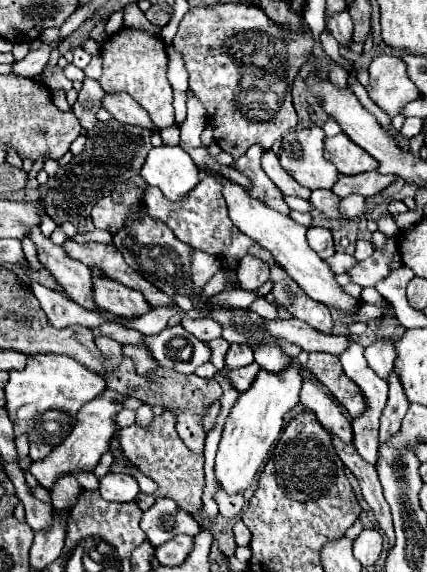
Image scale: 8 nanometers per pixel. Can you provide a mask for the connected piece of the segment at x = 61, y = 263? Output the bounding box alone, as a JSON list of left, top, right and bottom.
[27,228,99,310]

